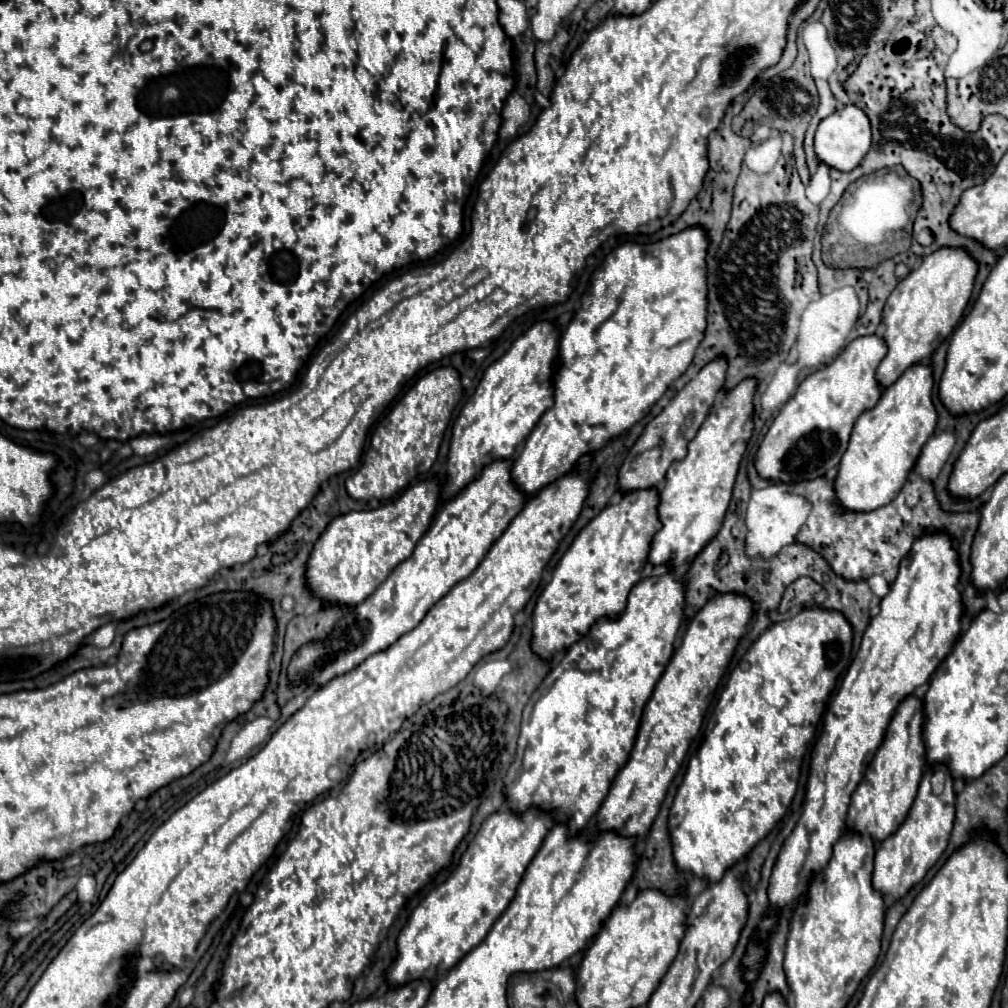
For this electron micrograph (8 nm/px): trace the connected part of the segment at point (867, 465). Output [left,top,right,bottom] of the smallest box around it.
[834,365,936,511]

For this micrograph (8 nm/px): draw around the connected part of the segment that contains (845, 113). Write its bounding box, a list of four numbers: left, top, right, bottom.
[814,105,872,173]

